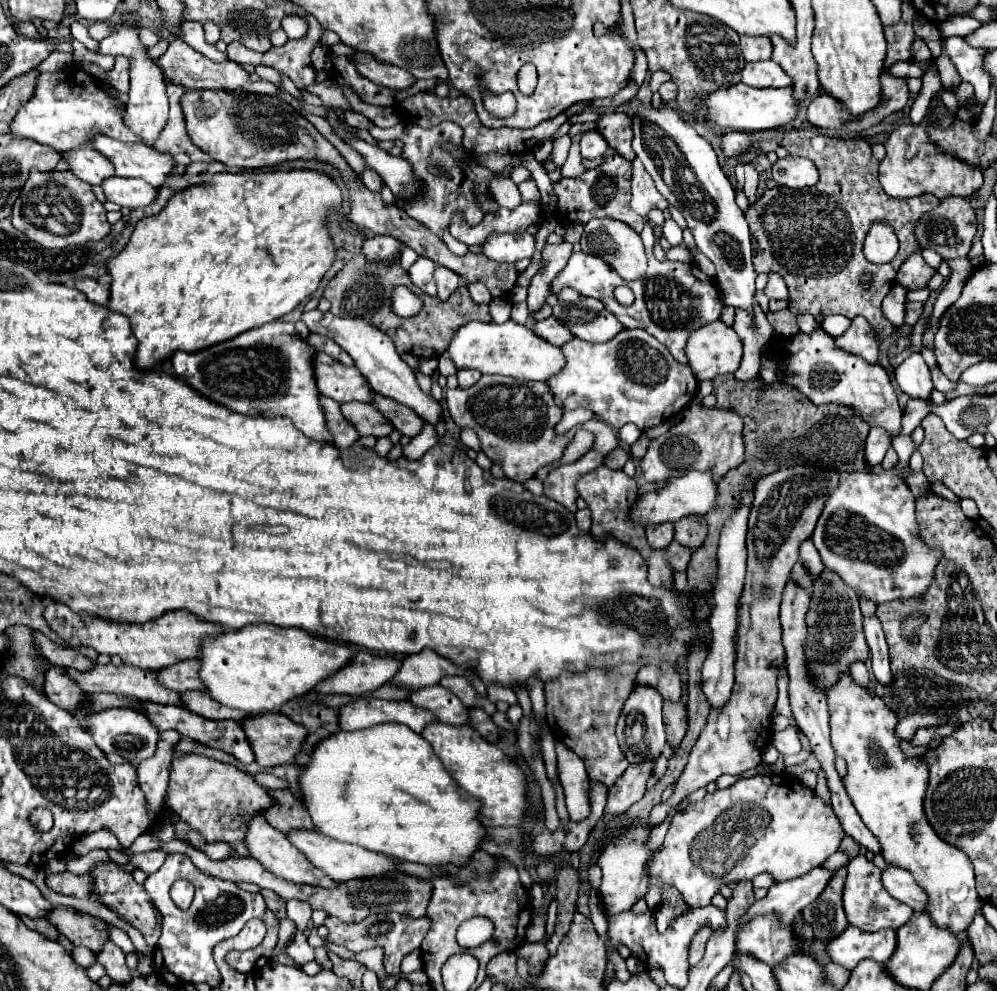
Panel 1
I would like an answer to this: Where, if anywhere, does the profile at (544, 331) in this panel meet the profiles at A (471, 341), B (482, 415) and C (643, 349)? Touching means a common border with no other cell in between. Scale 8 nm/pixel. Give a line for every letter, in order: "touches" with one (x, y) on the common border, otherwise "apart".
A: touches (544, 338)
B: apart
C: touches (567, 343)

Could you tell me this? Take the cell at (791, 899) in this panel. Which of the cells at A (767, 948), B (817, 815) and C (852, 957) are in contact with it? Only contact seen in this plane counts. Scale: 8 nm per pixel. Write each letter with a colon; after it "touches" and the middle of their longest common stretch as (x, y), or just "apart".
A: touches (765, 913)
B: touches (799, 875)
C: apart

